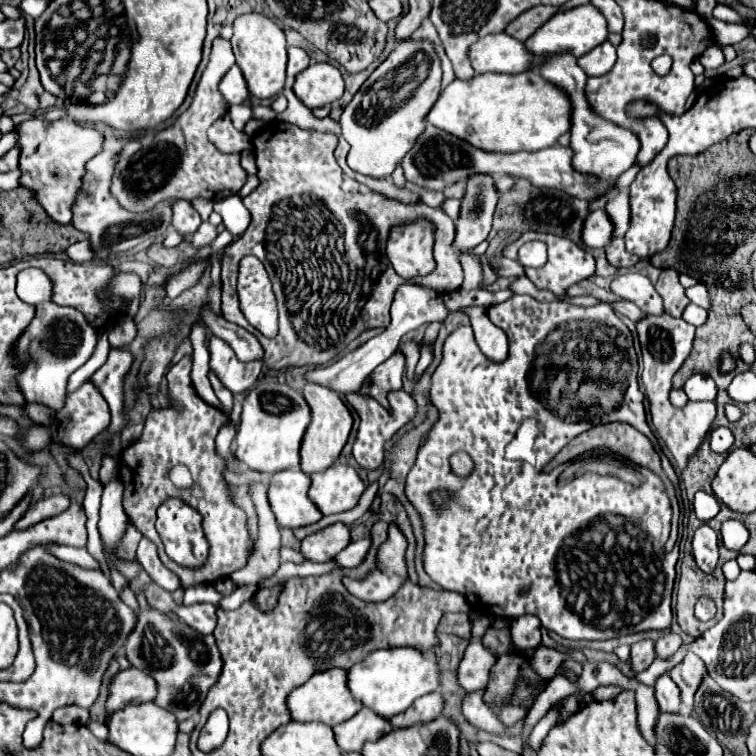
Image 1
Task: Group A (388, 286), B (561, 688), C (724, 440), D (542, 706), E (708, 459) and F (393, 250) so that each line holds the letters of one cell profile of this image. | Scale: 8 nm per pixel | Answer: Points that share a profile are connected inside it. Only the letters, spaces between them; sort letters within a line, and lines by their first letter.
A
B D
C
E
F

